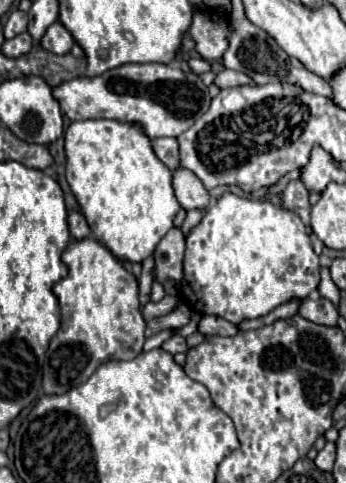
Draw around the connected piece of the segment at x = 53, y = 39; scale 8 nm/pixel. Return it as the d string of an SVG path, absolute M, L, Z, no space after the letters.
M54 22L48 32L44 34L42 42L40 42L46 50L54 52L54 54L68 54L72 44L74 44L74 38L72 34L62 26L62 22Z

